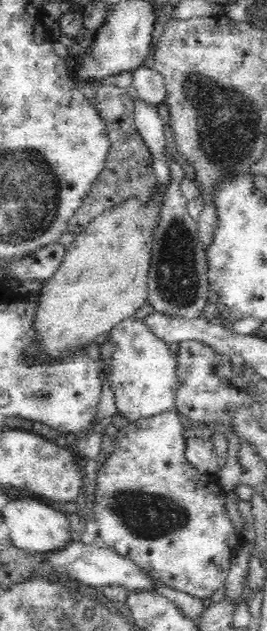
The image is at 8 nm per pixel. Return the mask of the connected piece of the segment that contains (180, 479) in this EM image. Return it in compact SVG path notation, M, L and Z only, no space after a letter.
M171 410L153 417L141 418L139 421L129 421L127 425L120 428L118 436L114 440L114 445L110 447L110 453L107 455L104 463L99 465L96 472L96 489L94 489L94 502L92 511L94 512L93 522L96 523L98 531L98 541L101 545L106 545L115 549L120 555L128 556L134 560L136 565L143 567L154 579L157 579L166 587L185 591L194 597L208 600L220 587L227 583L227 577L231 568L231 561L234 554L237 554L245 542L241 531L229 516L227 509L227 494L220 486L220 479L217 474L202 473L186 457L185 443L186 439L182 436L186 427L182 426L179 414L176 410Z

